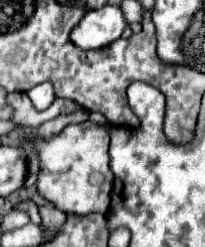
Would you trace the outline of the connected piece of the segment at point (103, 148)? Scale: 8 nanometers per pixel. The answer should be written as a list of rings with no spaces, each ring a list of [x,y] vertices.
[[[72,124],[62,130],[62,134],[54,136],[52,140],[34,142],[28,138],[26,146],[30,150],[38,150],[40,154],[40,176],[38,176],[38,192],[52,202],[58,210],[74,212],[74,214],[92,214],[92,212],[108,212],[110,206],[110,192],[112,192],[112,170],[110,170],[110,124]]]

